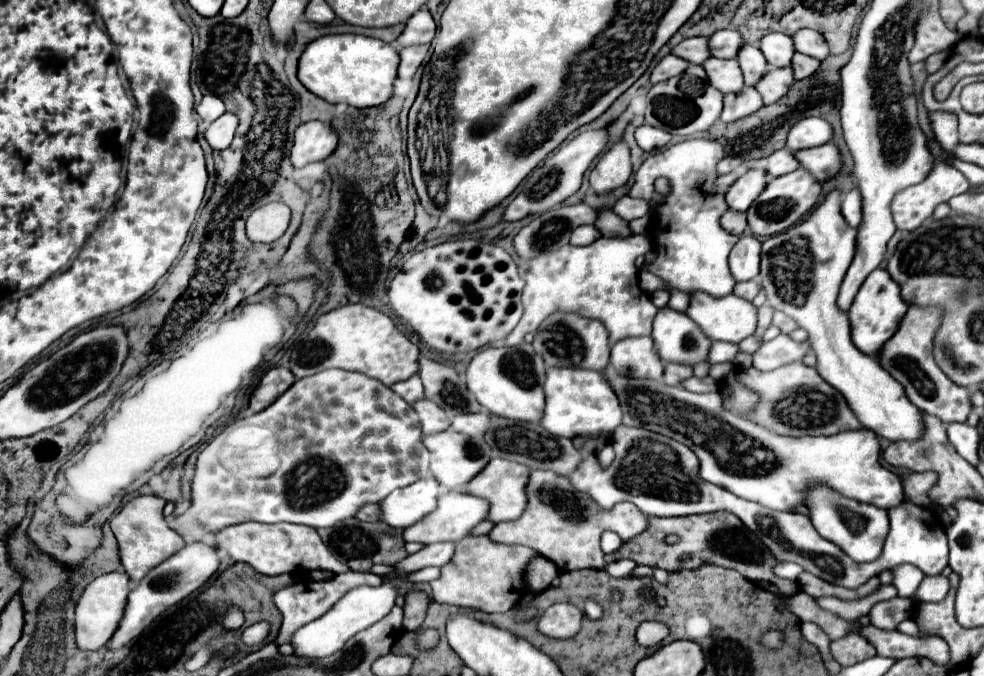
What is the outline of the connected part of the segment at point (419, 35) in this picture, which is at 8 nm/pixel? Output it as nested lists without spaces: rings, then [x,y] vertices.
[[[422,8],[418,10],[408,22],[406,22],[406,28],[404,32],[396,38],[396,44],[400,48],[406,48],[406,46],[412,46],[412,44],[430,44],[432,38],[434,38],[434,20],[428,12],[428,8]]]

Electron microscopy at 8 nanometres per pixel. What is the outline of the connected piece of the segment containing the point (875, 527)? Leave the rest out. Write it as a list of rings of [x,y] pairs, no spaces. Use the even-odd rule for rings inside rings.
[[[810,484],[804,504],[810,510],[810,520],[812,520],[814,528],[820,532],[820,536],[838,544],[852,560],[872,562],[880,556],[884,538],[888,534],[886,510],[876,508],[872,504],[860,504],[856,500],[848,500],[846,496],[840,496],[826,484]]]

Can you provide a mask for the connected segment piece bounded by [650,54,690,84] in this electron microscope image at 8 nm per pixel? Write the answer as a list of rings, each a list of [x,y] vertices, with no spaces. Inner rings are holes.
[[[668,54],[668,56],[662,58],[660,64],[654,68],[654,72],[652,72],[652,76],[650,76],[650,82],[656,84],[656,82],[668,80],[668,78],[672,78],[672,76],[680,76],[680,72],[684,72],[688,66],[690,66],[690,62],[680,60],[680,56]]]

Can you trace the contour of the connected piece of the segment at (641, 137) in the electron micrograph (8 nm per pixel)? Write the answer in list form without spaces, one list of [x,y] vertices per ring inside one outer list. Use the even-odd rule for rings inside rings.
[[[640,126],[636,128],[636,142],[644,152],[654,152],[664,148],[670,142],[672,136],[668,136],[668,132],[660,130],[660,128],[652,128],[652,126]]]

